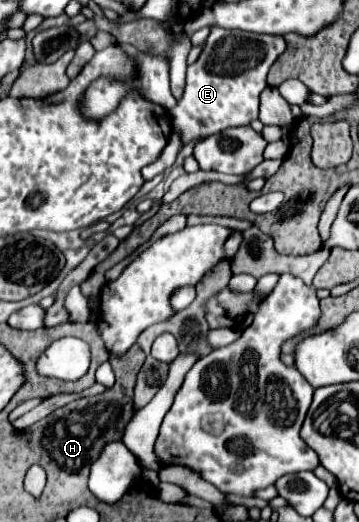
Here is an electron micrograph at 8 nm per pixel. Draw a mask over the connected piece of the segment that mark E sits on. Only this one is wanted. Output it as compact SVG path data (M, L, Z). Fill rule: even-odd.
M211 26L209 30L199 60L187 68L185 94L169 110L171 126L179 134L181 146L195 138L207 138L225 128L247 126L257 120L259 94L267 88L267 72L287 48L281 36L225 30L219 26Z

